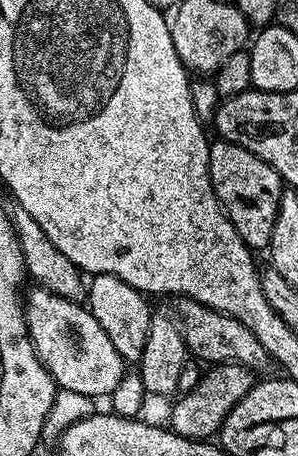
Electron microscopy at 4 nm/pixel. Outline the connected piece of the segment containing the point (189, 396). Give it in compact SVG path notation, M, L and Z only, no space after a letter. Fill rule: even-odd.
M220 362L209 366L201 374L198 385L183 392L179 396L180 400L173 405L171 430L187 439L211 440L226 421L230 409L234 409L234 405L238 405L238 401L250 393L253 382L254 371L238 362Z

